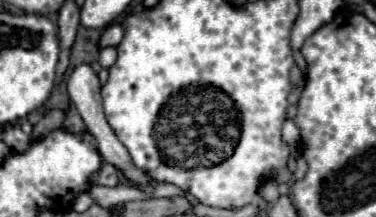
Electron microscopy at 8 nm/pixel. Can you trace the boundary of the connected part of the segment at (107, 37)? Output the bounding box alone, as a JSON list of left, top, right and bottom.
[98,24,124,50]

